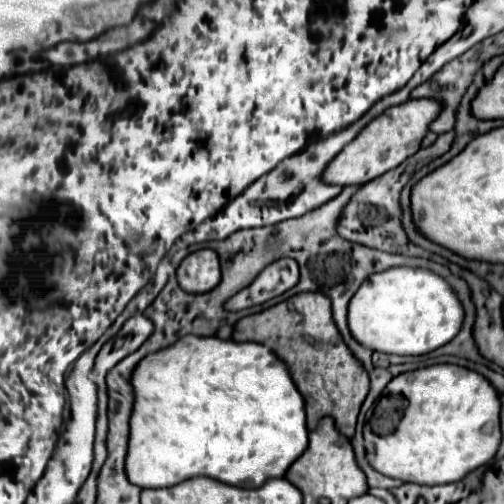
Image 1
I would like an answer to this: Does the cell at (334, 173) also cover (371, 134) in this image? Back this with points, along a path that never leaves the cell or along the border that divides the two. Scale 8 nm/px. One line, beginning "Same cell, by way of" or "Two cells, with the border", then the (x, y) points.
Same cell, by way of (375, 145)

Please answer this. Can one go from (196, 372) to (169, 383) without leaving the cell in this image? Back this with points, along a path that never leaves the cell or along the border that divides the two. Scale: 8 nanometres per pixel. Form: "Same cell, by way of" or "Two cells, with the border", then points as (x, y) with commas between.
Same cell, by way of (183, 376)

